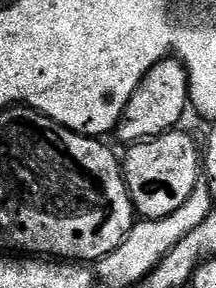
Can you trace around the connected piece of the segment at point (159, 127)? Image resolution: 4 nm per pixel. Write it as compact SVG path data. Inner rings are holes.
M167 59L156 63L144 75L144 79L136 87L132 99L124 107L122 117L118 121L116 137L125 143L149 141L152 137L159 137L162 133L169 133L182 116L188 113L190 101L190 75L182 62L177 59Z

